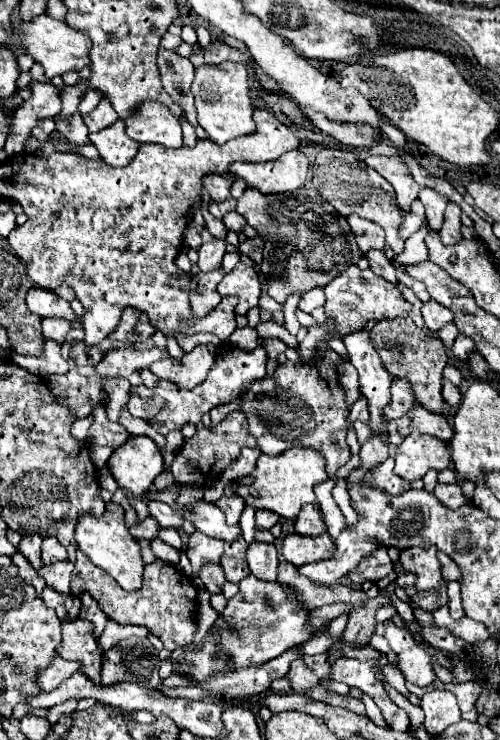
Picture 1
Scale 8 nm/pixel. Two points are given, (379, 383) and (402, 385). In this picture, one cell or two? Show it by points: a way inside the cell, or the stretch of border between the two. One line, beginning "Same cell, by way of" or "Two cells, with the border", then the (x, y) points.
Two cells, with the border (386, 423), (384, 421), (382, 414), (384, 407), (388, 405), (391, 399), (391, 382), (393, 378)

